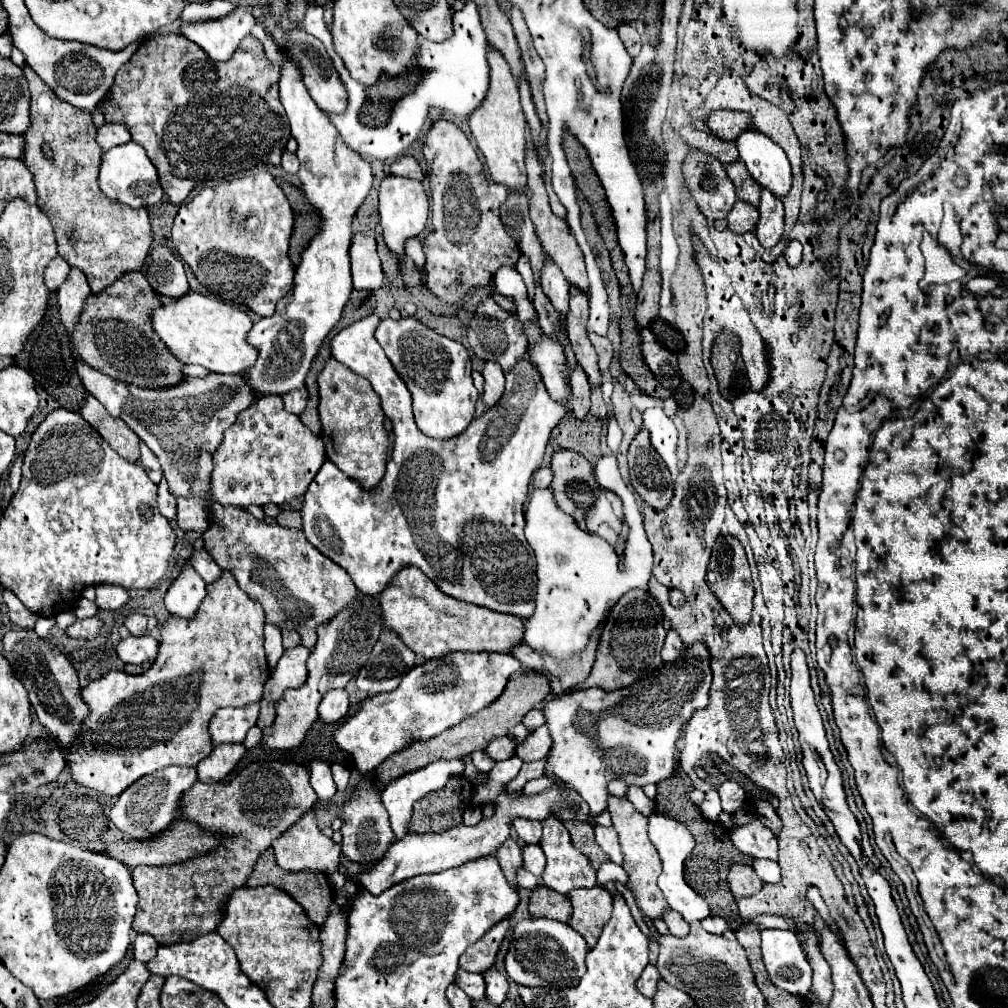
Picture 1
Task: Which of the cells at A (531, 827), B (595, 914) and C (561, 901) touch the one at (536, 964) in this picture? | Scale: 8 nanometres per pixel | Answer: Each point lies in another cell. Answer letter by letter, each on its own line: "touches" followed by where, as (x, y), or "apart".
A: apart
B: touches (579, 934)
C: touches (550, 919)

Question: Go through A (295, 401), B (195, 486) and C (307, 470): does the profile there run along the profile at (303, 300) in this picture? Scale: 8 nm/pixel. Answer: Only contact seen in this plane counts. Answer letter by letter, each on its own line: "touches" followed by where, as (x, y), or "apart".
A: touches (292, 389)
B: touches (250, 386)
C: touches (270, 394)

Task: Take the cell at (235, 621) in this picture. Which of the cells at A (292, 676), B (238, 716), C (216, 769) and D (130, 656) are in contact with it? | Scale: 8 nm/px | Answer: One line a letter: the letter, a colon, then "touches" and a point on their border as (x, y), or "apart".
A: touches (264, 683)
B: touches (218, 709)
C: touches (204, 758)
D: touches (156, 654)

